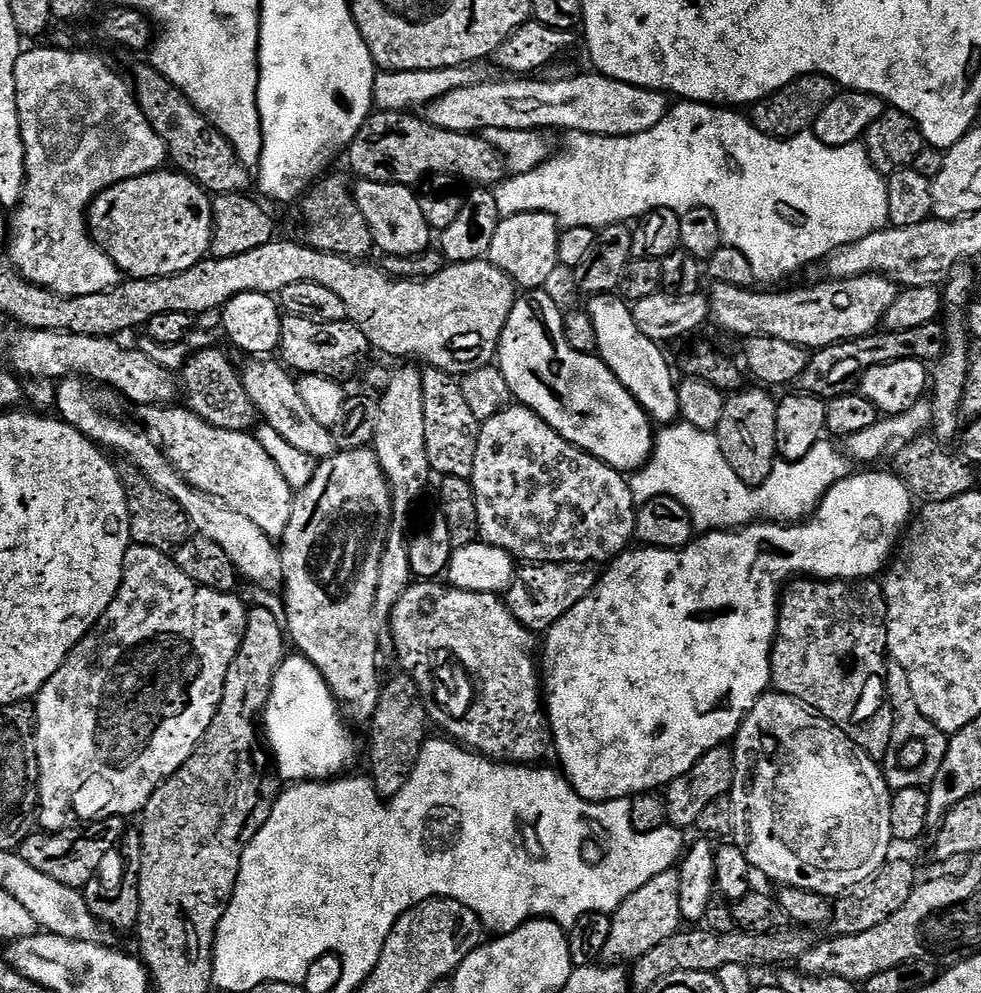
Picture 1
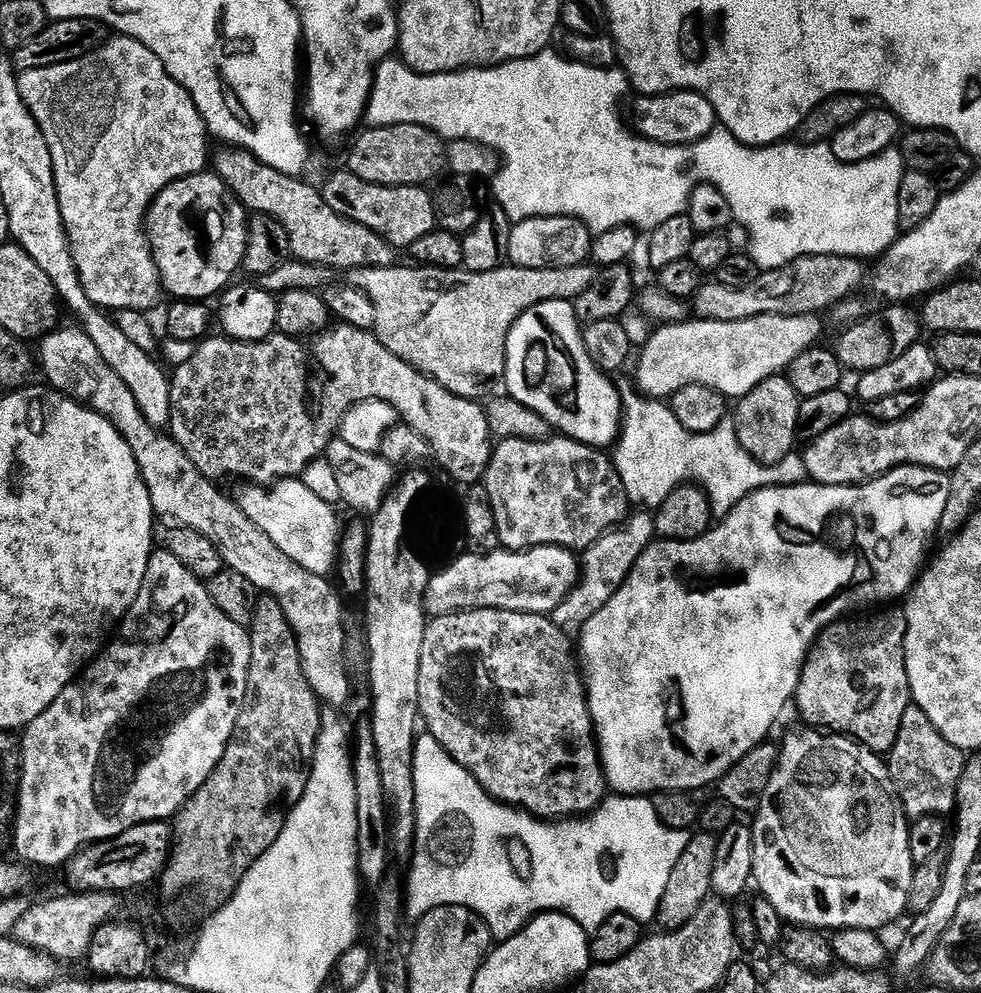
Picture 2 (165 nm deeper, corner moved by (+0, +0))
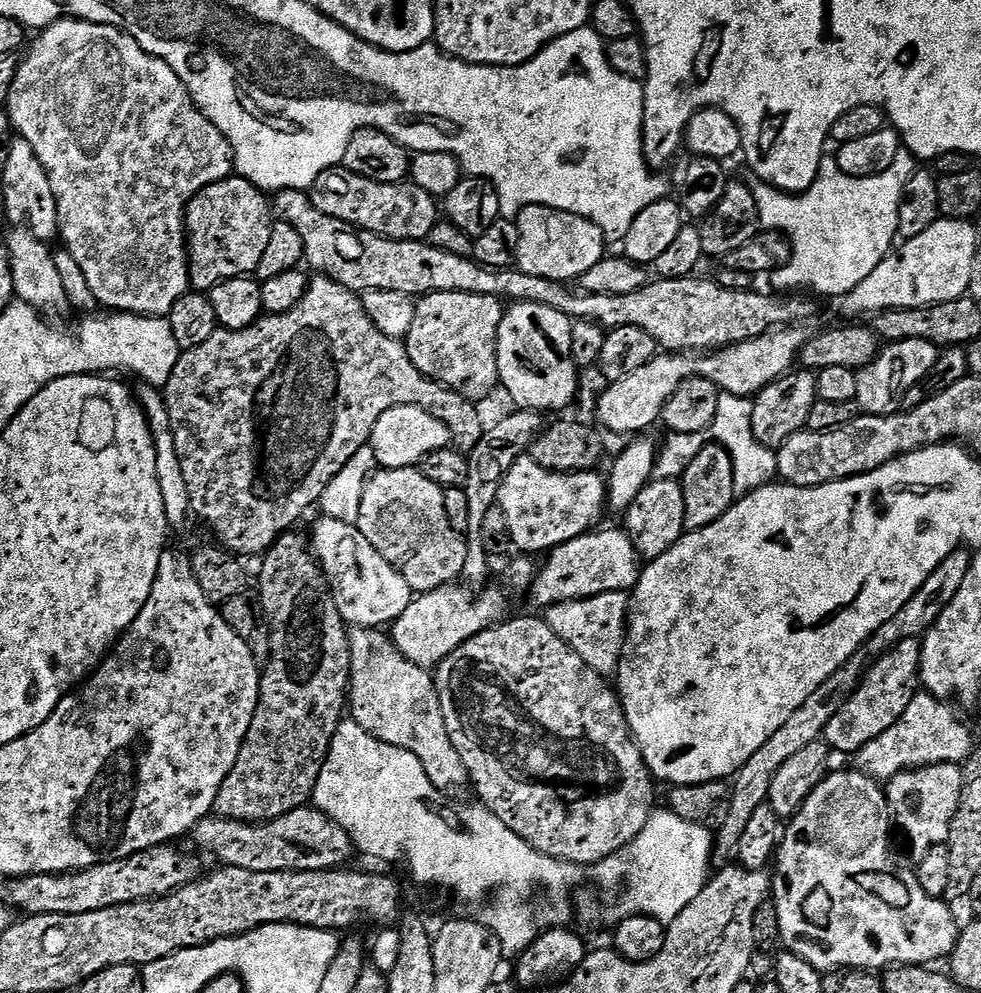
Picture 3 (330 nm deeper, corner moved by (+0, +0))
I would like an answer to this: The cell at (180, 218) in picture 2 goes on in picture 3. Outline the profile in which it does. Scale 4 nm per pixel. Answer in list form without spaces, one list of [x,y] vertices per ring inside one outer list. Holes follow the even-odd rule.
[[[239,174],[206,186],[188,204],[186,249],[188,278],[195,291],[208,294],[225,280],[255,273],[270,238],[270,200]]]

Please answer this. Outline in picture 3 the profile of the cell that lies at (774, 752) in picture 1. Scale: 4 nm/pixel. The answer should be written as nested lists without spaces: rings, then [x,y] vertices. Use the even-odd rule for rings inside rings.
[[[858,770],[852,772],[829,771],[823,781],[806,797],[794,816],[787,821],[788,829],[783,829],[774,852],[774,868],[770,876],[770,900],[776,903],[776,924],[780,927],[780,936],[784,939],[783,947],[787,951],[802,957],[806,963],[812,964],[817,970],[887,970],[901,964],[928,966],[931,960],[951,957],[958,939],[958,928],[948,924],[949,905],[943,899],[936,899],[923,892],[921,886],[911,879],[903,880],[896,873],[896,864],[888,853],[888,824],[890,828],[890,813],[885,789],[871,776],[866,776]]]

